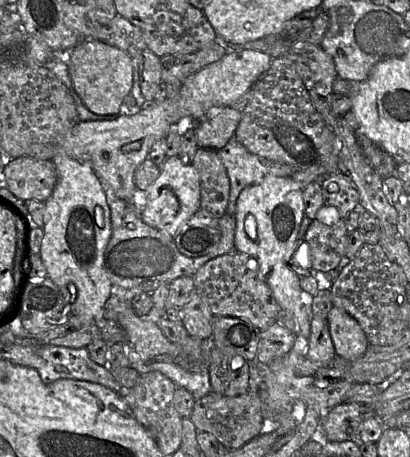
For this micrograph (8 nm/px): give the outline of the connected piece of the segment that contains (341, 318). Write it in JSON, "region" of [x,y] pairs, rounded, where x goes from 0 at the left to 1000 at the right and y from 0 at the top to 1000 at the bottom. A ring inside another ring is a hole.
{"region":[[[812,670],[798,702],[820,777],[844,788],[883,779],[902,757],[878,709],[841,678]]]}

